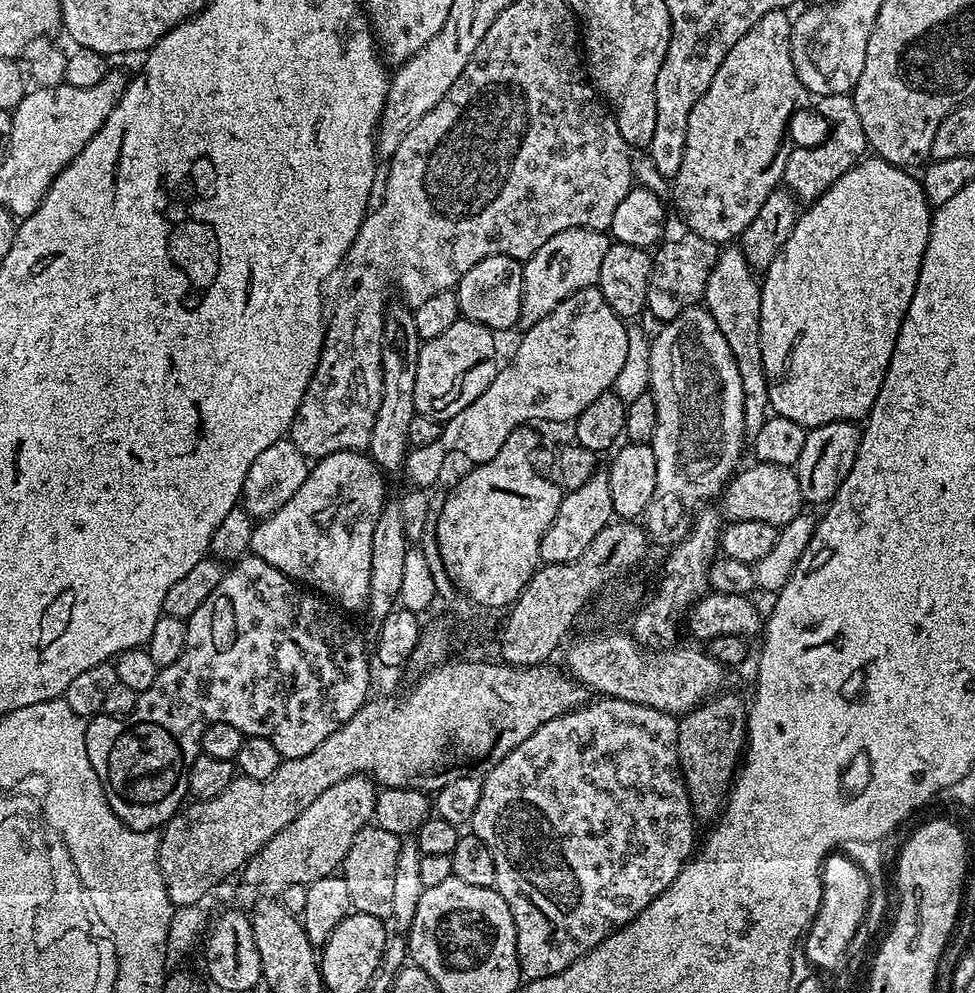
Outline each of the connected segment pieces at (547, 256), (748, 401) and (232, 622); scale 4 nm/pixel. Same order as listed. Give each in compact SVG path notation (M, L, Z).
M571 228L554 234L550 242L538 246L530 259L523 261L521 329L534 327L554 306L566 302L578 290L599 285L602 262L610 243L607 231L595 232L593 228Z
M728 246L714 262L714 270L710 270L710 282L706 282L702 301L703 307L708 309L710 318L718 322L718 330L722 330L722 338L726 338L730 346L730 354L734 354L738 378L742 378L742 414L744 434L748 438L756 437L758 430L762 430L770 415L766 370L762 366L760 286L761 281L757 273L752 271L739 247Z
M249 554L244 559L235 561L225 571L222 582L218 582L214 594L210 594L210 598L206 598L206 602L202 602L202 606L198 606L198 610L194 610L194 614L188 617L186 621L188 633L186 634L186 646L182 650L182 658L162 668L158 678L154 678L154 686L150 686L150 690L137 695L132 713L122 720L101 714L87 721L86 754L90 758L90 766L94 766L94 774L98 774L102 782L104 793L114 814L118 814L123 824L139 832L163 829L164 825L180 811L185 803L184 796L189 795L188 771L197 756L201 755L200 739L208 723L226 722L226 726L234 726L239 732L243 732L245 737L266 738L272 743L274 750L278 750L280 757L286 760L302 758L302 754L310 754L314 746L322 746L322 742L326 742L326 738L330 738L334 730L338 730L347 720L354 718L356 711L370 696L368 692L368 683L372 680L372 672L368 669L370 652L369 649L368 652L364 649L363 638L356 633L355 626L347 619L351 620L347 615L337 611L327 599L321 598L315 591L307 587L298 586L297 581L274 570L274 566L270 566L262 558Z

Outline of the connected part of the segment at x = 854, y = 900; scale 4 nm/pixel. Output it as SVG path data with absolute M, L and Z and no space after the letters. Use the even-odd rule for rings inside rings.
M829 853L821 868L823 882L822 902L805 933L802 950L810 963L824 970L834 970L846 960L849 942L863 923L865 910L870 900L870 886L865 874L851 859L842 853Z

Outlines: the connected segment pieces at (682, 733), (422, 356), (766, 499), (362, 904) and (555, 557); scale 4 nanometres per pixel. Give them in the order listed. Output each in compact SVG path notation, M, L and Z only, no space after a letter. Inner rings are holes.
M729 690L721 691L711 696L694 710L685 712L678 720L678 758L680 759L680 774L688 787L688 797L692 803L692 814L697 821L712 822L719 817L729 787L742 763L744 749L748 742L748 714L745 701L740 701Z
M461 318L454 322L454 326L450 326L450 330L442 330L438 338L421 343L418 354L418 378L414 382L414 406L419 415L447 422L454 418L454 414L466 410L466 406L470 406L470 402L474 402L474 398L478 398L478 394L482 394L482 390L486 390L486 386L494 382L498 363L496 364L496 340L492 336L495 336L493 329Z
M752 462L749 468L741 467L729 480L722 493L722 516L725 521L770 522L777 528L784 527L801 515L804 501L795 471L780 464Z
M375 826L363 828L354 834L354 842L350 842L350 850L342 865L342 875L350 890L350 902L355 911L381 918L391 917L400 844L401 837Z
M597 470L586 482L586 486L578 486L578 490L564 492L558 514L554 522L546 530L540 543L540 558L544 564L565 564L574 562L590 542L594 542L594 534L602 530L607 524L613 523L614 513L610 502L610 482L607 471Z

